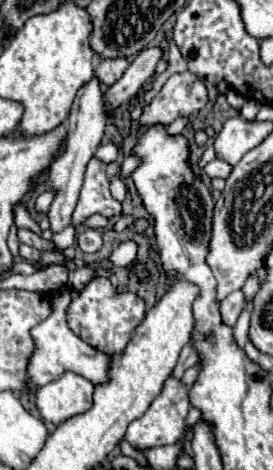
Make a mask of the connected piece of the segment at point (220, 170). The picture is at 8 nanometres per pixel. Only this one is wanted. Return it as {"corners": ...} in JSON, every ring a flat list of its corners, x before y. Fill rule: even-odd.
{"corners":[[212,160,210,164,206,164,206,168,204,168,204,172,210,176,210,178,228,178,230,176,230,172,232,172,232,166,228,164,228,162,224,162,224,160]]}

